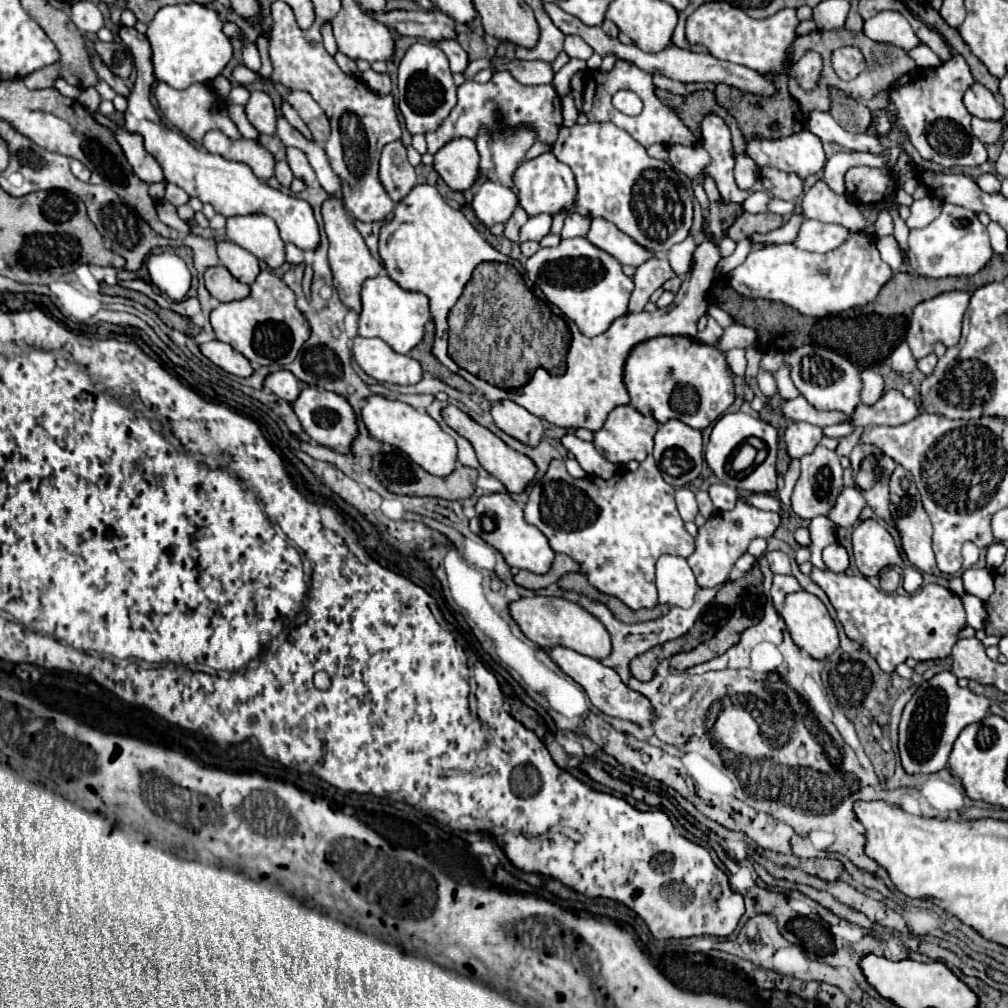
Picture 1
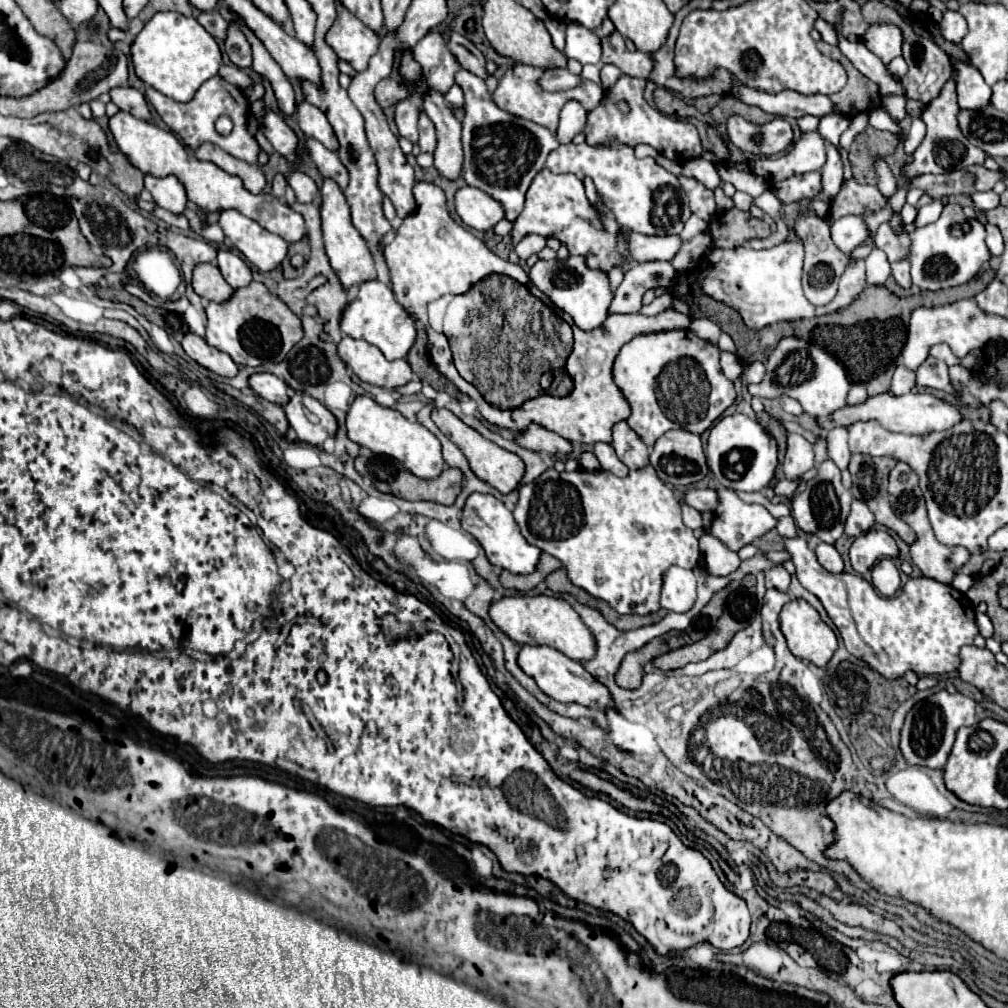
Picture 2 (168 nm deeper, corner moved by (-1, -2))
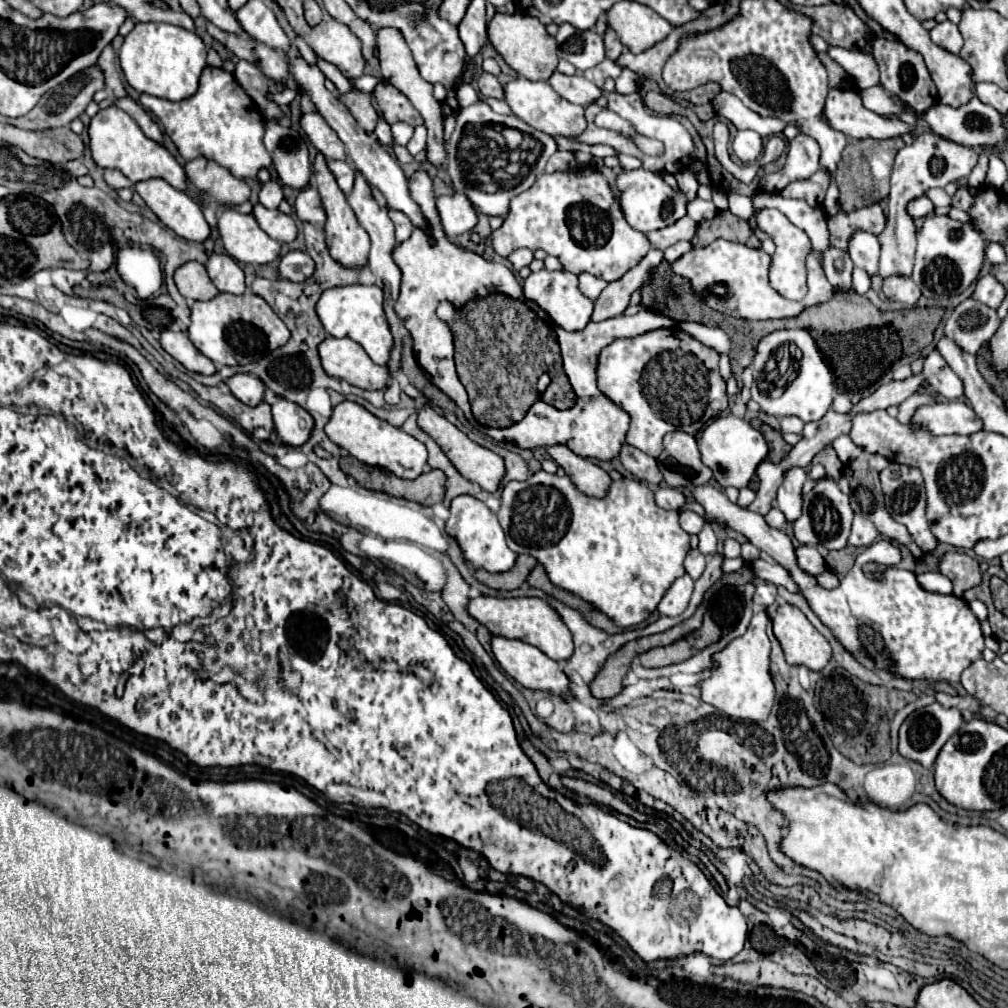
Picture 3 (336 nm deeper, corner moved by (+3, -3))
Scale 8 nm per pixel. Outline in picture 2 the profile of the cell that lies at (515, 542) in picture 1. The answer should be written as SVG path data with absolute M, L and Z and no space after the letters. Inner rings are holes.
M471 494L463 508L461 526L463 526L463 530L467 530L469 534L473 534L479 540L479 544L483 546L483 550L493 566L509 570L513 574L531 574L537 568L541 550L537 550L537 546L529 546L529 542L525 542L525 536L521 534L515 518L513 518L513 512L507 510L505 504L501 500L497 500L495 496Z

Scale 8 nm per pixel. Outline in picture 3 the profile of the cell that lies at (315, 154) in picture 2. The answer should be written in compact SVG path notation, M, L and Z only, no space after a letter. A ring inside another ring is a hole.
M329 161L327 165L329 165L331 173L335 175L341 191L345 195L349 195L351 189L353 189L353 181L355 181L355 169L351 165L347 165L345 161Z

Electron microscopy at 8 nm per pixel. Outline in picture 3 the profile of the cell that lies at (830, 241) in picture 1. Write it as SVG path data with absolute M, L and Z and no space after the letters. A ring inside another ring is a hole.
M857 231L853 235L853 239L849 241L849 257L853 259L855 267L861 267L871 277L875 277L879 273L877 271L877 263L879 263L879 241L877 241L877 237L871 233L865 233L865 231Z

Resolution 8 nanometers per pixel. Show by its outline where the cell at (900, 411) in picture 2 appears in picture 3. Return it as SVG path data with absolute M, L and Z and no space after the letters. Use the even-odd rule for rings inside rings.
M943 401L937 405L919 407L911 423L929 429L933 435L973 435L983 429L977 413L961 401Z

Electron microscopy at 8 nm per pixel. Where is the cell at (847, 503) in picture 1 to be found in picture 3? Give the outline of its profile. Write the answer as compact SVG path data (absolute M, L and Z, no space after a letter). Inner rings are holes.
M855 515L849 545L853 545L853 547L869 547L871 543L875 543L875 539L877 539L877 529L873 527L873 523L863 515Z

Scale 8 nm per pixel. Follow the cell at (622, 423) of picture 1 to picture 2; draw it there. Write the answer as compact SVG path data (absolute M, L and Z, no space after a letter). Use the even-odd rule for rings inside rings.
M621 420L613 426L611 446L615 448L619 460L623 464L627 464L629 470L645 468L649 464L649 452L647 452L645 442L641 442L641 436L633 428L629 428L629 424L625 420Z

